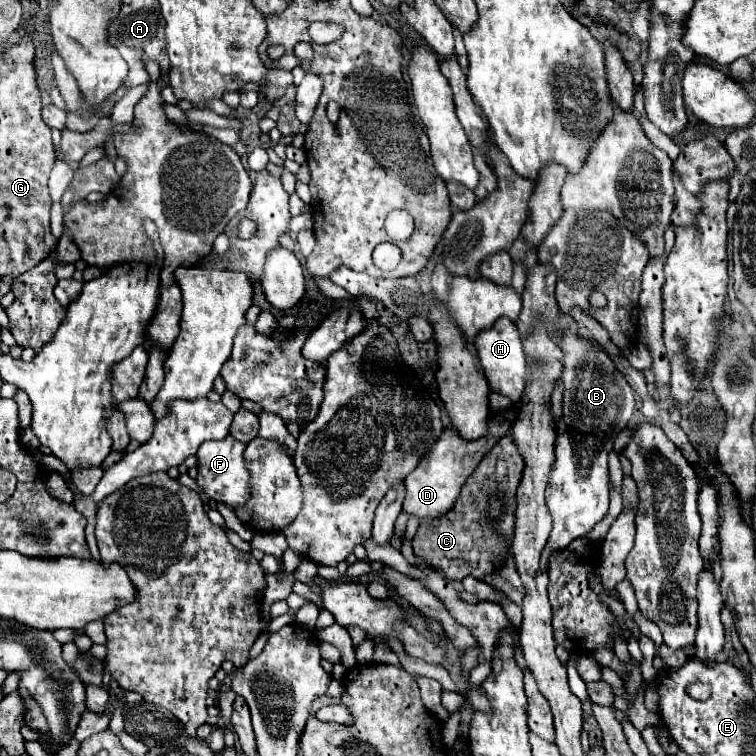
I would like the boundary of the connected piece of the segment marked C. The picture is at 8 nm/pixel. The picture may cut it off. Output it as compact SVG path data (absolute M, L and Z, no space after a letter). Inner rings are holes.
M507 434L501 442L493 446L491 452L487 452L487 456L483 456L475 472L463 484L461 494L455 500L453 508L443 516L439 516L441 520L419 524L419 530L413 536L413 552L417 564L427 562L451 580L457 578L461 580L465 576L483 578L485 574L491 574L495 570L493 560L499 558L513 540L515 490L519 486L521 476L523 476L523 456L519 456L519 450L515 448L515 438ZM497 492L507 502L507 512L505 516L499 518L499 524L493 524L487 516L487 504L489 496Z

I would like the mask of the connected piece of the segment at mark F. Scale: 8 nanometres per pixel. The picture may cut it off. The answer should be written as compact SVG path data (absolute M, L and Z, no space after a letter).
M225 436L223 440L203 444L197 452L199 476L195 482L205 490L205 494L209 498L213 498L217 502L225 502L231 508L241 506L249 498L249 472L245 468L243 450L245 450L243 442L237 442L235 438Z

